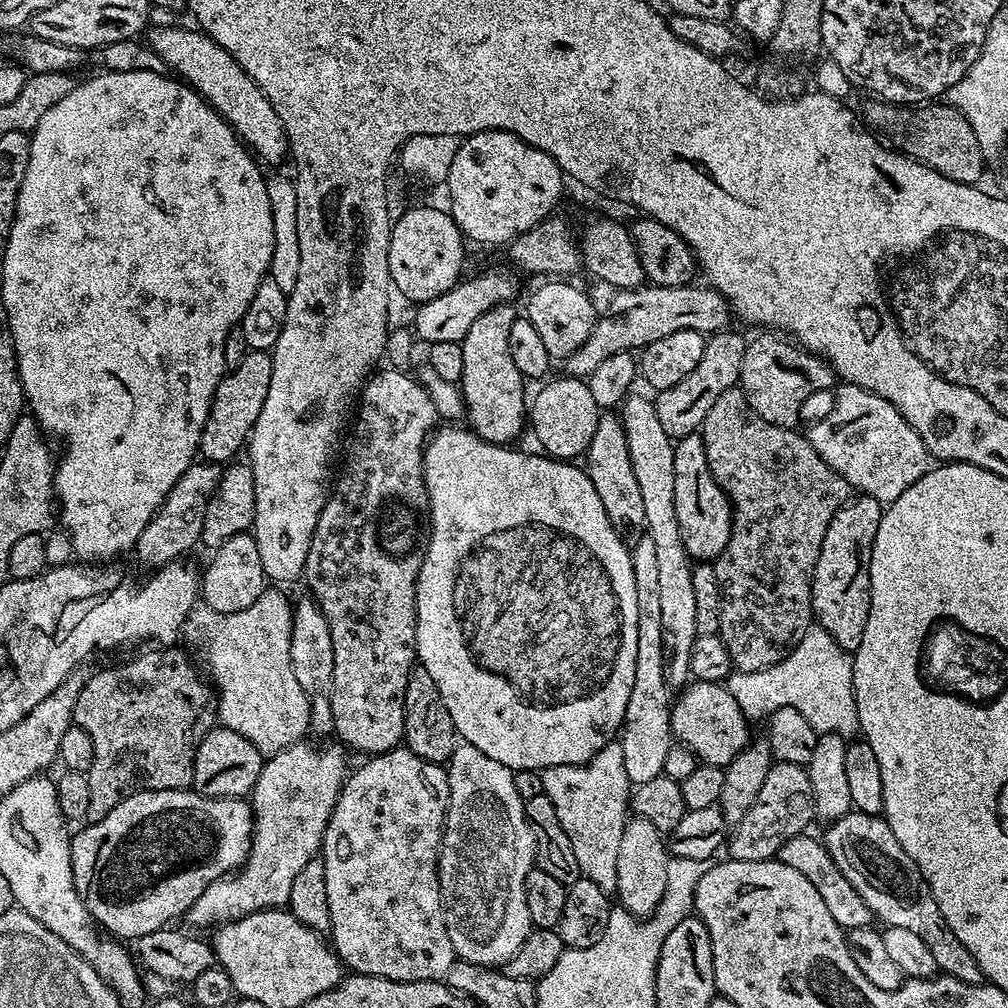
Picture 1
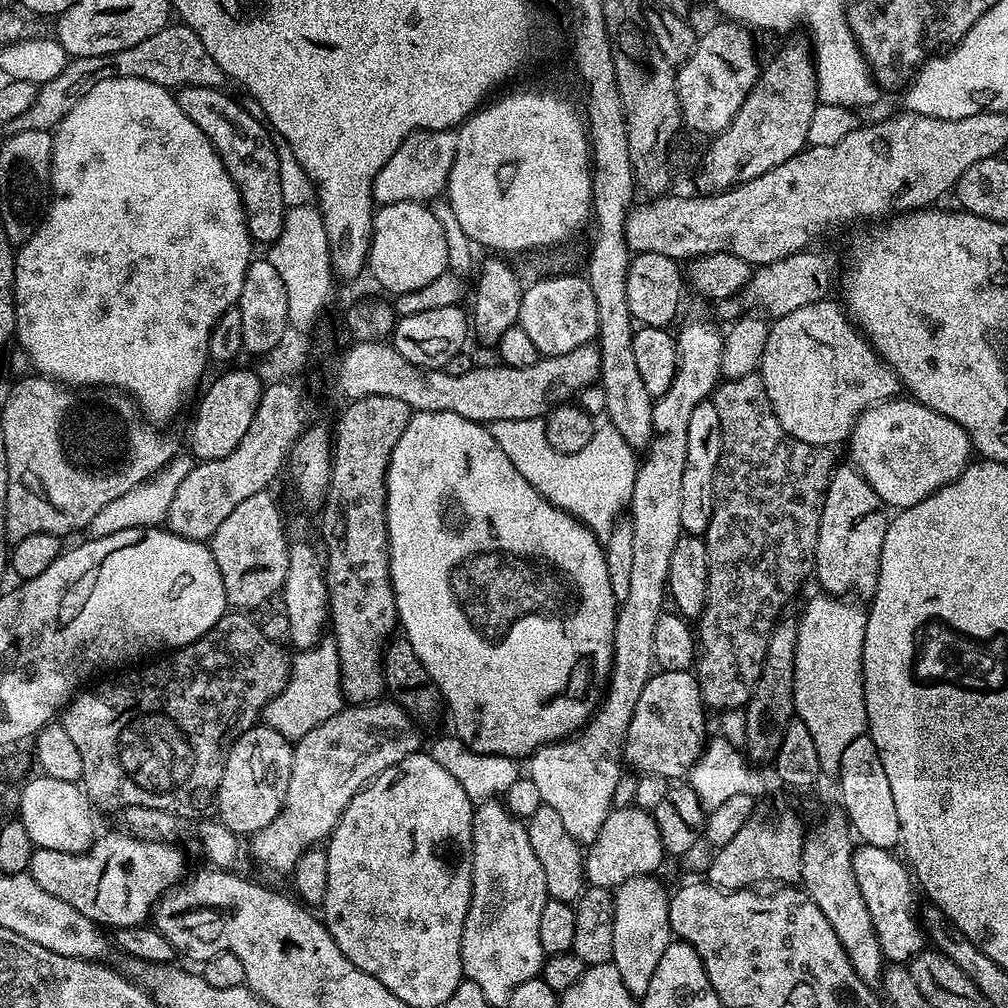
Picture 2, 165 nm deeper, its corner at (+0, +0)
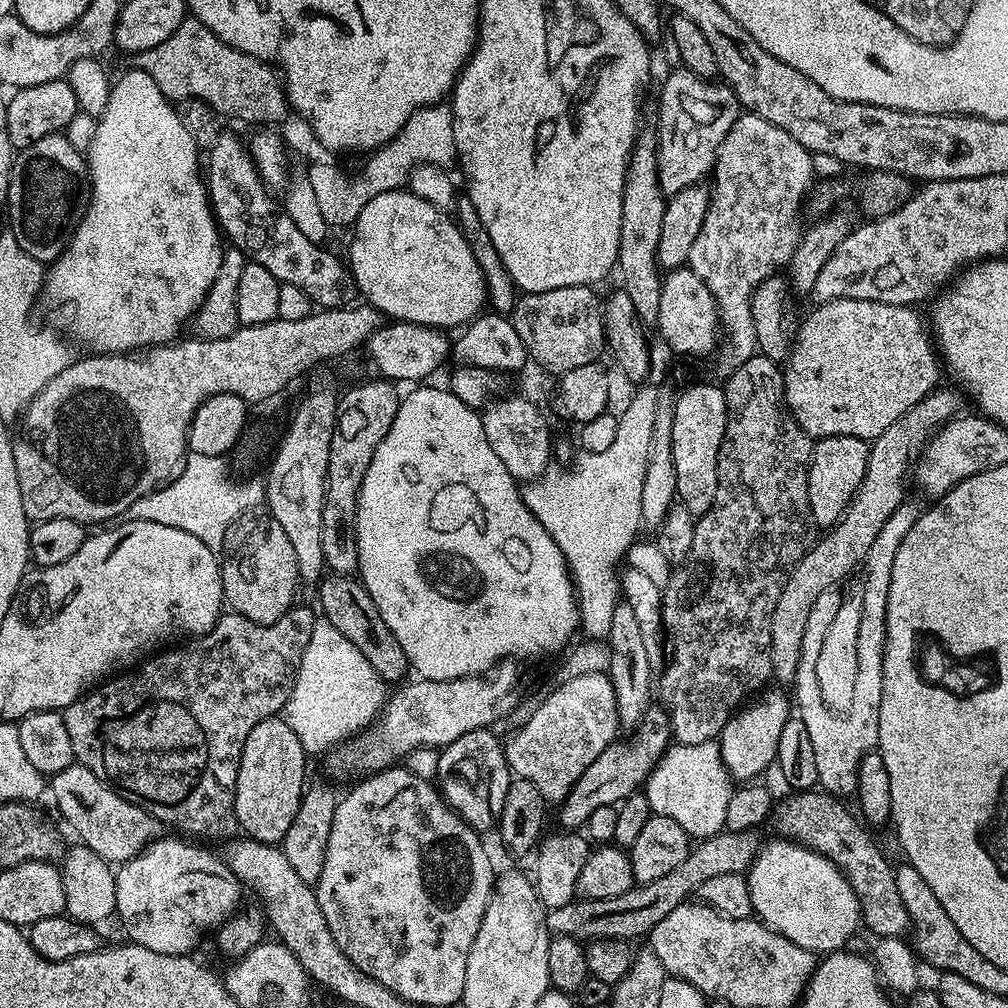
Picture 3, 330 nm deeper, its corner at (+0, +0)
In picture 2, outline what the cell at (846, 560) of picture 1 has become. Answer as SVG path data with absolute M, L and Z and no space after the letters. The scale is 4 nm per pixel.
M851 463L833 467L832 477L826 490L826 498L822 506L822 518L818 526L818 542L816 543L816 567L814 580L821 584L823 591L829 596L848 598L861 596L864 602L871 601L872 595L878 586L880 573L880 559L882 558L882 542L886 538L889 513L886 505L874 494L870 482Z

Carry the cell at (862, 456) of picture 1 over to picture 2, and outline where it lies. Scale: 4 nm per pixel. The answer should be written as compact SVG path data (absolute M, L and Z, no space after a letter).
M893 398L867 408L846 441L847 459L870 482L889 509L909 508L957 480L974 456L972 439L958 422L911 398Z

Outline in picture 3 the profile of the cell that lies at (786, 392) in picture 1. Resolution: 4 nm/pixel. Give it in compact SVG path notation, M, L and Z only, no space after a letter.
M831 300L825 304L816 304L813 312L805 318L800 329L795 329L794 339L790 345L788 359L783 365L784 374L784 402L792 417L798 422L798 426L810 437L819 438L822 436L853 436L859 440L874 441L906 410L913 408L922 398L926 398L932 392L933 388L941 383L940 372L942 376L942 360L938 355L938 349L930 335L929 325L922 317L916 313L917 309L912 306L902 304L883 304L882 302L870 302L869 300Z

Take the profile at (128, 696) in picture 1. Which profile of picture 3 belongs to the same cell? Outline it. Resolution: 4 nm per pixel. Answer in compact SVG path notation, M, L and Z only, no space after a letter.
M293 606L289 608L288 615L278 618L278 622L259 624L258 622L250 622L250 618L246 618L237 612L225 611L218 617L216 625L206 635L189 639L185 643L188 644L185 648L176 648L180 646L169 647L164 650L169 650L169 652L161 651L159 654L145 659L139 670L125 671L123 674L91 689L68 708L63 709L66 730L70 733L70 742L74 746L76 760L93 772L102 783L113 788L122 798L126 798L126 802L149 812L154 819L160 821L161 825L168 827L169 824L170 827L177 828L180 831L177 833L188 838L205 836L208 840L231 841L238 832L236 811L234 810L234 794L238 782L238 766L242 758L242 746L246 746L246 738L250 734L250 730L254 730L254 726L258 726L258 722L283 713L284 703L290 698L296 675L300 669L302 654L306 654L306 646L310 646L310 638L314 634L314 626L318 616L315 611L313 612L308 608Z

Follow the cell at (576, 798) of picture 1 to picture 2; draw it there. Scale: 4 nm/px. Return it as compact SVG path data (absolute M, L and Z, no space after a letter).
M692 320L685 326L681 332L676 336L676 353L678 354L678 366L674 374L674 382L670 382L670 390L666 390L666 394L655 397L652 406L652 437L648 443L646 451L643 453L642 459L639 461L636 470L636 481L633 486L632 501L630 505L630 523L634 530L634 558L632 560L632 576L630 578L629 597L625 598L618 608L618 615L616 618L616 625L614 626L614 642L612 643L612 671L608 677L608 687L596 709L592 714L591 720L580 729L579 732L568 737L567 740L558 740L554 744L546 744L542 748L537 748L531 756L526 760L526 776L534 782L534 786L538 786L538 794L540 795L541 804L546 806L554 806L554 811L562 818L562 823L566 825L566 830L570 830L570 834L582 846L593 844L598 838L598 830L602 830L602 822L606 822L606 818L612 813L613 807L611 798L614 796L614 786L617 785L620 776L622 775L622 757L624 755L624 739L628 736L628 727L630 726L630 718L634 718L634 706L638 706L638 694L642 694L642 686L646 686L646 682L654 675L654 657L652 655L652 647L654 646L654 626L658 622L658 618L665 611L666 608L666 589L668 587L668 575L670 574L670 554L674 554L674 546L678 546L682 535L680 523L682 522L682 473L686 471L686 429L690 426L690 413L694 410L694 406L705 403L716 390L716 385L721 383L722 375L720 370L720 363L722 362L724 346L724 336L722 332L715 328L708 320Z

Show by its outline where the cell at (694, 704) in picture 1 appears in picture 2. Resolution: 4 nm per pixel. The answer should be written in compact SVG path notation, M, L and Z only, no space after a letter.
M657 671L642 686L634 718L630 718L628 736L624 739L623 759L632 769L669 778L684 778L704 752L704 712L706 705L700 698L700 682L691 671Z

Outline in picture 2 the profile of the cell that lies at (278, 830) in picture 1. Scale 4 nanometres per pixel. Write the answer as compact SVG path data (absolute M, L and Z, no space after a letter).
M388 698L345 706L338 714L334 714L334 718L326 718L326 722L314 726L310 734L295 741L292 750L290 784L286 790L284 805L280 807L280 813L268 826L251 833L253 858L272 872L291 873L294 862L302 858L307 848L317 847L331 836L336 823L340 820L340 815L346 810L354 794L358 794L361 788L371 784L374 777L382 774L382 770L402 762L402 758L406 758L411 752L421 751L419 730L421 731L407 710Z

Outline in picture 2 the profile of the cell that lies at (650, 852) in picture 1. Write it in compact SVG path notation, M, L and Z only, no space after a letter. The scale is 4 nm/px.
M635 876L615 889L614 933L611 963L622 976L632 996L644 996L654 969L662 958L663 951L673 940L669 926L668 892L656 880L657 877Z

